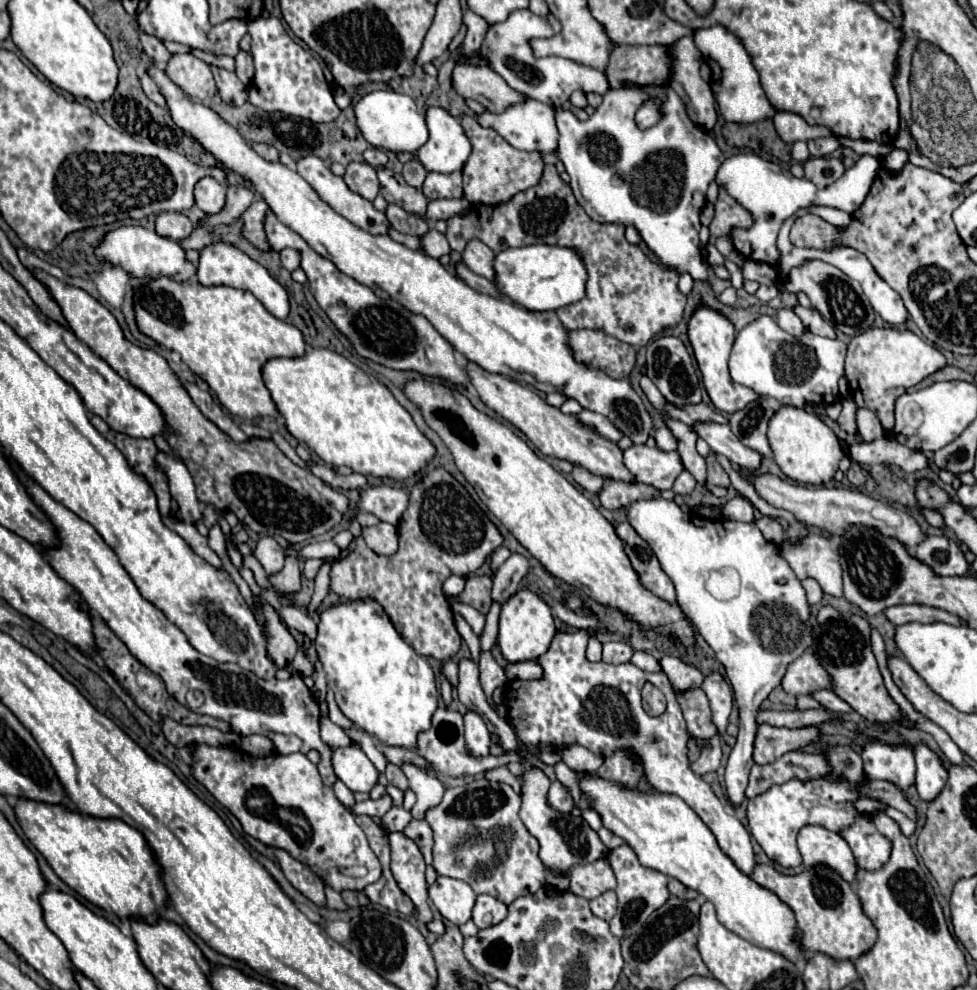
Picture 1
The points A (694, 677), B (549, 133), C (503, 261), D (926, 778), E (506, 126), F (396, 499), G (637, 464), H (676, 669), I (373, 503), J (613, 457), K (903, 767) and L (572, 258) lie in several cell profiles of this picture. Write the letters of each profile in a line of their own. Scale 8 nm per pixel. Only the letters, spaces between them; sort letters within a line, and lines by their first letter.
A H
B E
C L
D
F I
G
J
K

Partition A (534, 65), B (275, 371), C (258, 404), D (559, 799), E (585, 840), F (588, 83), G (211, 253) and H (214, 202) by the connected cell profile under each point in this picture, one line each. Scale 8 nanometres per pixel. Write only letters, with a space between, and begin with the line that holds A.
A F
B
C
D
E
G
H

